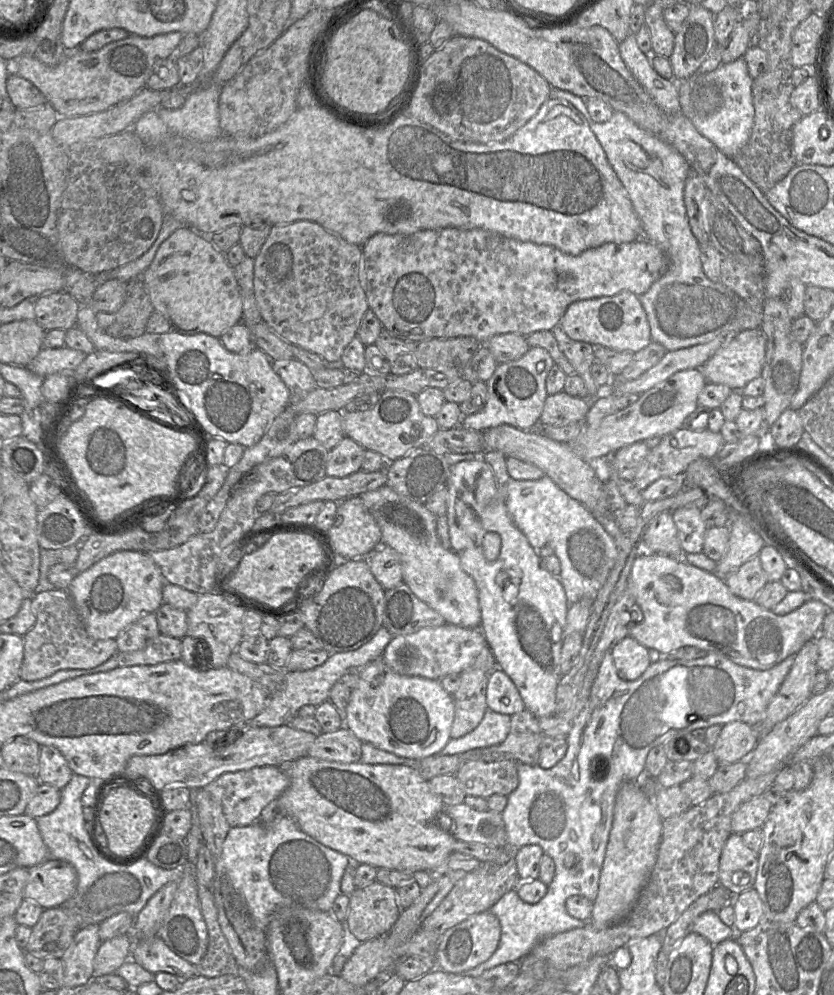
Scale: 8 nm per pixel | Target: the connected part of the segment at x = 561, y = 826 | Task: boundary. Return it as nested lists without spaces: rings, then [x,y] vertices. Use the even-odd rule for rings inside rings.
[[[611,651],[607,652],[604,655],[599,666],[597,676],[591,688],[589,699],[585,707],[582,709],[582,711],[575,719],[572,729],[566,736],[567,751],[564,757],[556,765],[549,769],[543,769],[538,765],[532,766],[521,764],[520,762],[518,762],[517,772],[519,784],[517,788],[507,796],[507,805],[505,809],[501,812],[506,827],[508,847],[510,849],[517,849],[526,845],[540,846],[543,852],[549,855],[554,861],[555,864],[554,878],[547,887],[546,895],[538,903],[528,904],[524,902],[519,897],[516,889],[512,889],[505,893],[490,908],[490,911],[497,916],[501,925],[501,936],[498,947],[488,960],[464,972],[463,974],[471,977],[479,977],[485,970],[494,968],[500,964],[507,962],[520,962],[520,960],[524,956],[529,954],[531,949],[540,940],[575,928],[585,927],[588,921],[582,921],[569,915],[565,907],[565,902],[570,896],[574,895],[584,896],[590,901],[594,902],[598,895],[600,873],[604,862],[606,847],[613,822],[615,799],[620,787],[626,782],[640,782],[645,773],[646,757],[649,750],[658,745],[662,746],[662,744],[665,741],[667,741],[669,738],[678,733],[690,733],[694,729],[698,728],[706,729],[716,724],[723,726],[730,722],[735,721],[743,722],[745,724],[750,725],[753,728],[757,728],[760,725],[760,723],[764,720],[769,703],[778,692],[781,684],[783,683],[785,677],[787,676],[788,672],[792,667],[795,658],[796,655],[790,655],[782,662],[775,665],[773,668],[762,671],[740,666],[731,661],[726,656],[717,653],[708,653],[703,658],[693,660],[671,660],[666,658],[665,656],[662,656],[659,661],[651,663],[649,667],[645,670],[645,672],[638,679],[634,681],[624,681],[620,679],[616,673]]]

